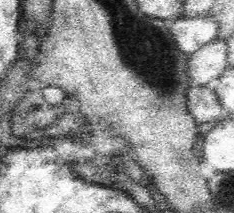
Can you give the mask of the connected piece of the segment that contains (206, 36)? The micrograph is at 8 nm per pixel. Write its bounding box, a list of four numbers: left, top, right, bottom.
[170,17,218,56]

